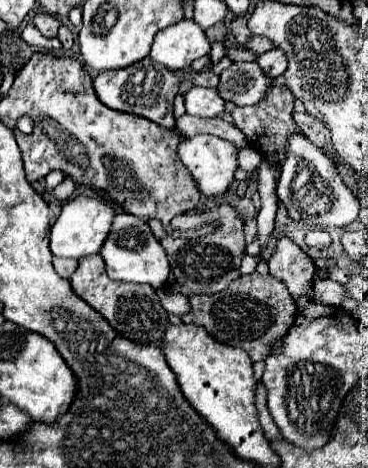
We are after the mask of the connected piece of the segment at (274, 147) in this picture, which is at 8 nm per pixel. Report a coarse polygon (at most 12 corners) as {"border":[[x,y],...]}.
{"border":[[270,87],[262,103],[234,107],[234,125],[274,163],[278,179],[292,119],[294,95]]}

